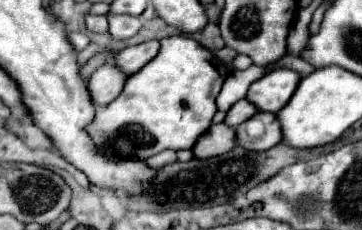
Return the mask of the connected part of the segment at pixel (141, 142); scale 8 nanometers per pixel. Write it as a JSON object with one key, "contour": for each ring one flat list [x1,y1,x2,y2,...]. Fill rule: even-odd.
{"contour":[[166,37,160,41,160,51,152,63,146,63,136,75,130,75,124,83,122,93,108,103,102,111,96,111,94,121,86,127,96,149,106,155,110,161,138,159,146,161,148,157,164,149,190,149,194,141,210,127,210,121,216,113,216,95,226,79,226,71,214,61,214,55,196,43,192,37]]}

